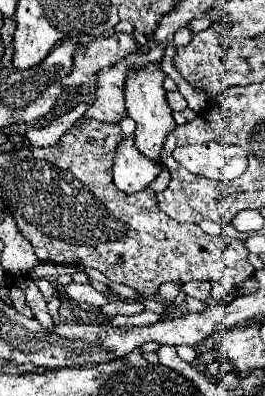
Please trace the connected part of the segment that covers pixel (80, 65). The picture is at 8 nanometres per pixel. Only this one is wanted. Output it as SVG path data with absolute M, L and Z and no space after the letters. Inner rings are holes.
M113 33L111 37L101 37L93 43L89 43L85 49L77 51L75 55L75 71L71 75L67 75L67 79L63 79L63 85L93 85L97 81L97 73L105 67L113 67L115 63L119 63L121 59L125 59L129 53L137 53L137 41L133 35L129 33Z

